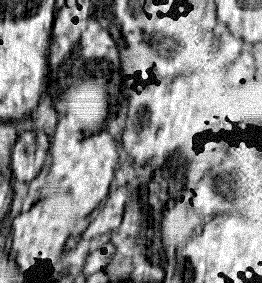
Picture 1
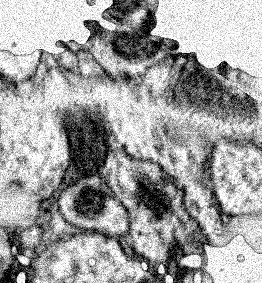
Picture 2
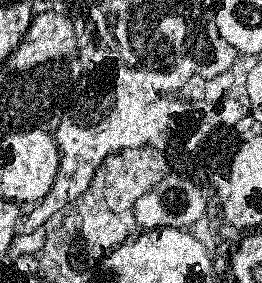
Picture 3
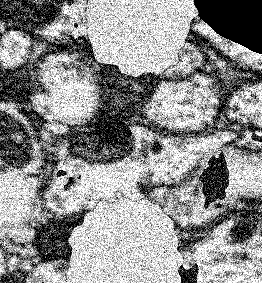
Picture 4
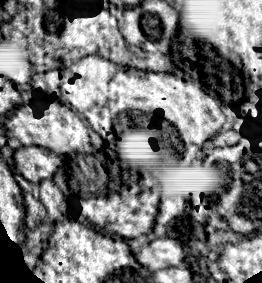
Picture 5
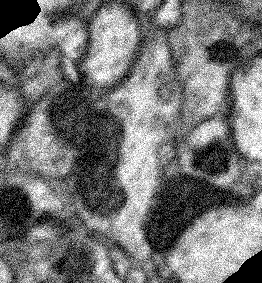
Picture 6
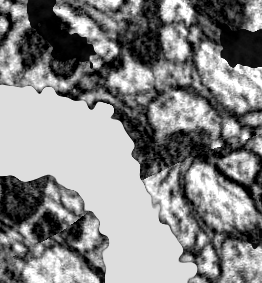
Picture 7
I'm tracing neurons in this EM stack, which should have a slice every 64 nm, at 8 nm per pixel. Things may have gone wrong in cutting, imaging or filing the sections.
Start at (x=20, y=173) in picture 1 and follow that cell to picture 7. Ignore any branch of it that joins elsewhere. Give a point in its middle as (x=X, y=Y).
(x=241, y=166)

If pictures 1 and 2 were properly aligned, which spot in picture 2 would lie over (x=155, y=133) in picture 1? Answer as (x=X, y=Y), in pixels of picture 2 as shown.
(x=160, y=137)

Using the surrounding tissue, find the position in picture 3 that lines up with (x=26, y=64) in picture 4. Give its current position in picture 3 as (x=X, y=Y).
(x=57, y=6)

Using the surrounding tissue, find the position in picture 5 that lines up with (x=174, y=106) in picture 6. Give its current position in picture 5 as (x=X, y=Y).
(x=98, y=58)

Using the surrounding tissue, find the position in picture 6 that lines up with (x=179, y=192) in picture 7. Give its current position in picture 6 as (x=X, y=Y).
(x=125, y=81)

